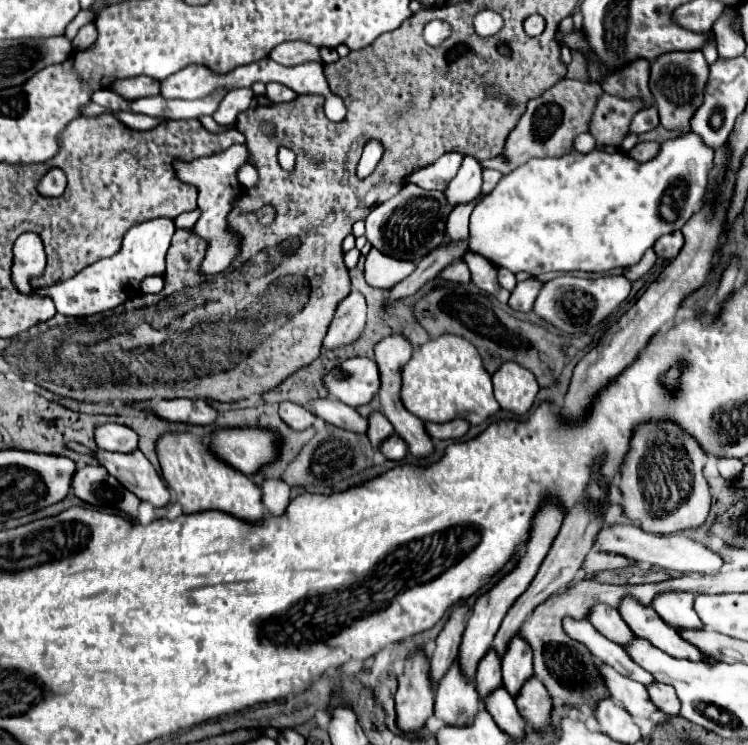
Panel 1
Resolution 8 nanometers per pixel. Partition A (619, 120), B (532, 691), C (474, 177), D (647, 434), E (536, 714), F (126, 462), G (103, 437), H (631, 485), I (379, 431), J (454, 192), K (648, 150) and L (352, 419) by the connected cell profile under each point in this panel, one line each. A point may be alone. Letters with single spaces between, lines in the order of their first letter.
A
B E
C J
D H
F
G
I
K
L

